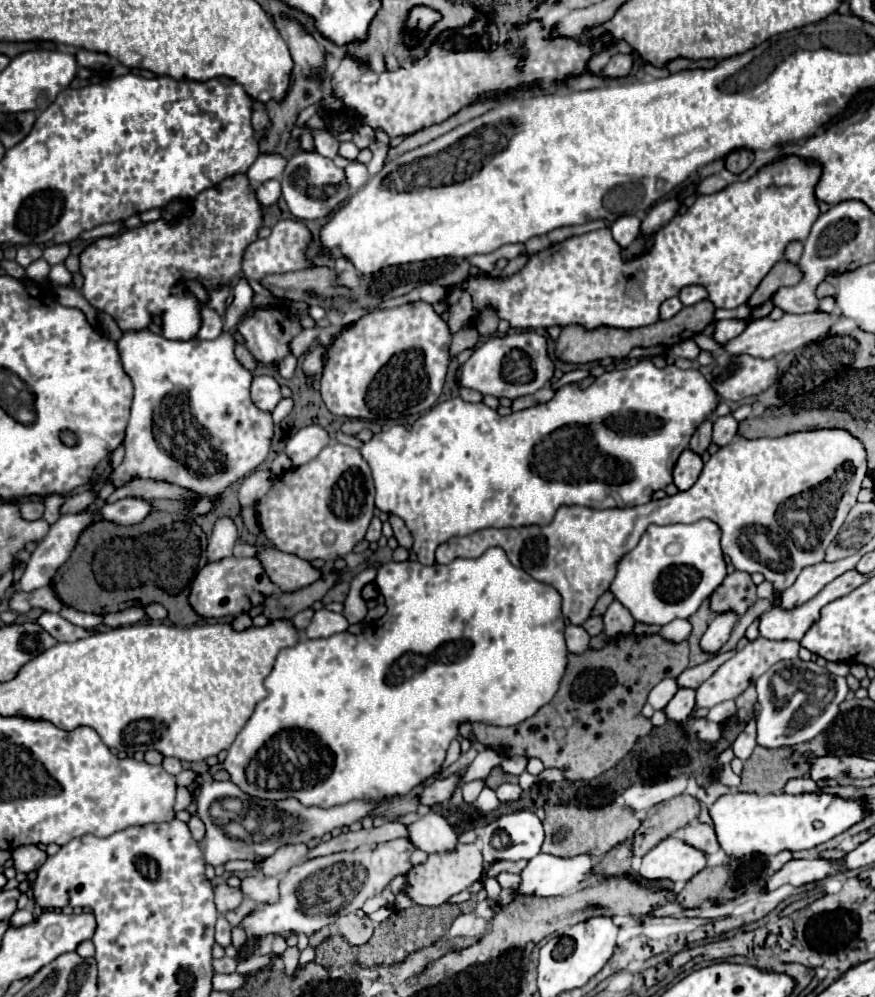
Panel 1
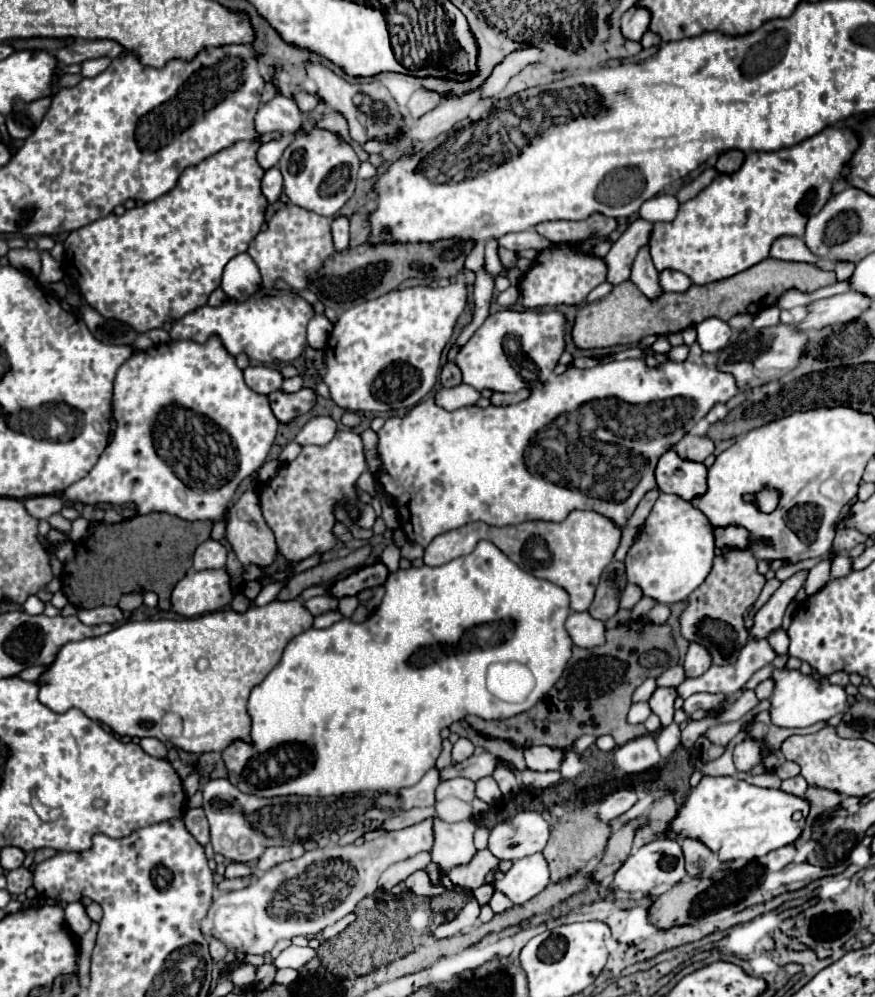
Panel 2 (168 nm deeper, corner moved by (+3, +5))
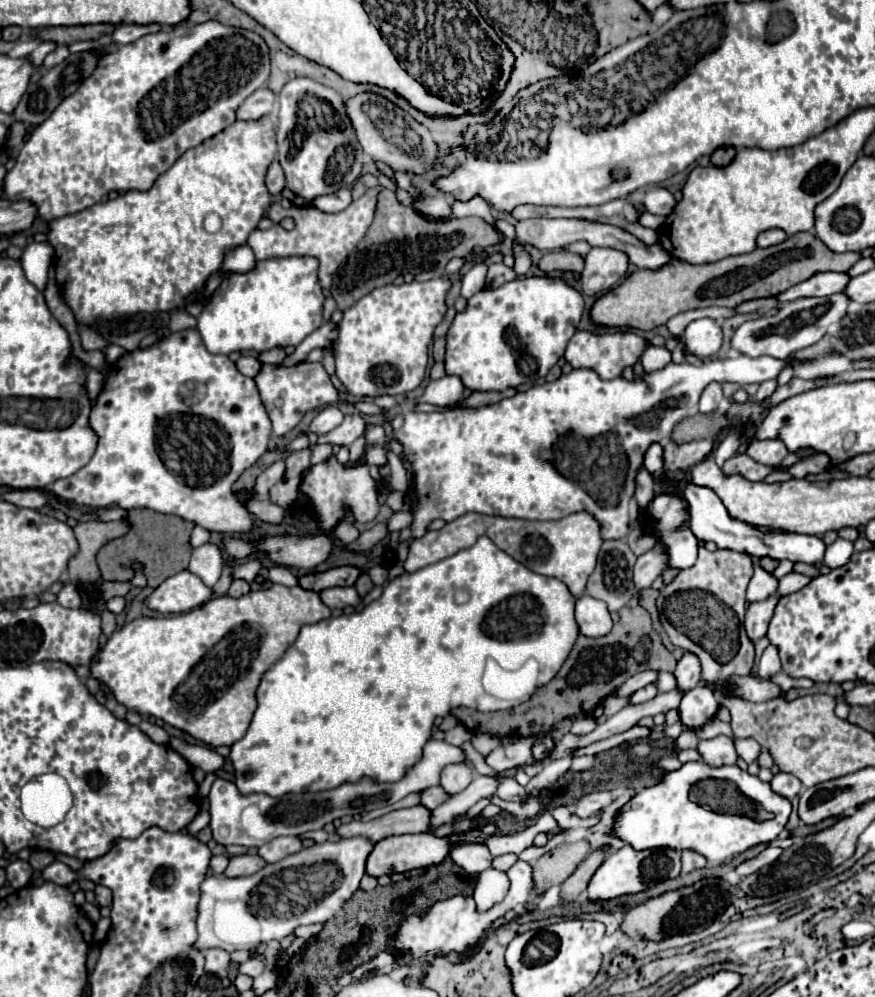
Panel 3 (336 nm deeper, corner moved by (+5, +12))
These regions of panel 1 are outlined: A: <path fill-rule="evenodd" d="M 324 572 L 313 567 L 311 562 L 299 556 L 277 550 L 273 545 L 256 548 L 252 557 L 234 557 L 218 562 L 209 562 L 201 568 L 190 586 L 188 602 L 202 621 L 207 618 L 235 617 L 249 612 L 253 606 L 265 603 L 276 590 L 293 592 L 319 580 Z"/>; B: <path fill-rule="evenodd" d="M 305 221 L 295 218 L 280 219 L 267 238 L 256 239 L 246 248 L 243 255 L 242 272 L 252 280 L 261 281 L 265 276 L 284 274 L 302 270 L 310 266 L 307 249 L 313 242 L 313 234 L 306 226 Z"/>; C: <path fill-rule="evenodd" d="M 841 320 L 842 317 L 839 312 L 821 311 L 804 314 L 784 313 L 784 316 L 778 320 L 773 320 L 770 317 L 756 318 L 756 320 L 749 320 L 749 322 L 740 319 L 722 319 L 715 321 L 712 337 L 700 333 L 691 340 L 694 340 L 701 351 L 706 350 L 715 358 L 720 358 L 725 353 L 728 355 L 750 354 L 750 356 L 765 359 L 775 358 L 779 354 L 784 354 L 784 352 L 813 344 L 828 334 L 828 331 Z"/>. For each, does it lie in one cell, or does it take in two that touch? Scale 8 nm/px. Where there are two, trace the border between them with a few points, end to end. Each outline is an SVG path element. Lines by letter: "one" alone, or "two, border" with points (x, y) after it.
A: two, border (255, 555), (262, 570), (277, 589)
B: one
C: two, border (747, 322), (740, 333), (723, 345), (710, 337)

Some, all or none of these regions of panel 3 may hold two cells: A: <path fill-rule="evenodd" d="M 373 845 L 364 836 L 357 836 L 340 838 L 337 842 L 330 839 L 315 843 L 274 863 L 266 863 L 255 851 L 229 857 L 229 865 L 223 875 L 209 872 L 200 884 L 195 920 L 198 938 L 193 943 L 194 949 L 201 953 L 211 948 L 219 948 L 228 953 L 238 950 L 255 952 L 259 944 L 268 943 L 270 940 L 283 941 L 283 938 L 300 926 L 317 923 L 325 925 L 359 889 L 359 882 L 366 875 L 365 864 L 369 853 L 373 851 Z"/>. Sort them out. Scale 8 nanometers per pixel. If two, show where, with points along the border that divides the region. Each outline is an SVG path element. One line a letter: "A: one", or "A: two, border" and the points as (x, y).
A: two, border (266, 863), (263, 867), (248, 875), (236, 877), (223, 875)

